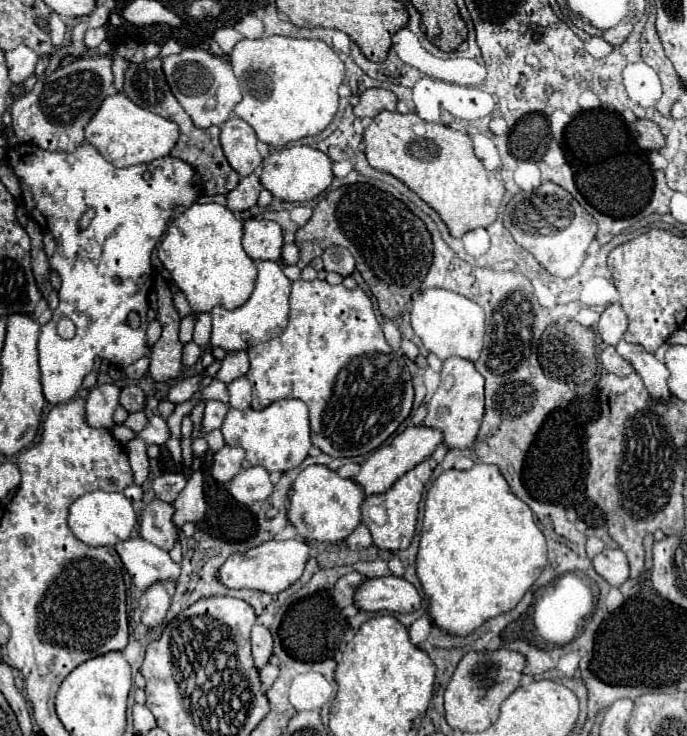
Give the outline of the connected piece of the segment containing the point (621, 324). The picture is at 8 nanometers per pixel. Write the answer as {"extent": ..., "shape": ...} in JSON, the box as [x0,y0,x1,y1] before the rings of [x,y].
{"extent":[598,303,628,345],"shape":[[[612,303],[600,315],[598,333],[606,345],[616,345],[622,339],[622,335],[626,333],[626,325],[628,325],[628,319],[626,319],[626,313],[622,311],[620,303]]]}

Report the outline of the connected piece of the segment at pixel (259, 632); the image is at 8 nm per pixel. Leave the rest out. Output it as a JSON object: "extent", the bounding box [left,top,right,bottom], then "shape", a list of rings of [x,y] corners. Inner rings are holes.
{"extent":[252,625,272,669],"shape":[[[254,625],[252,629],[252,655],[254,655],[254,663],[258,669],[262,669],[270,657],[272,657],[272,633],[268,627],[264,625]]]}

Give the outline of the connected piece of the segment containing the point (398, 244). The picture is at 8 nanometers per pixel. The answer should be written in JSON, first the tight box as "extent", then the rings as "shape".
{"extent":[296,183,432,319],"shape":[[[368,183],[330,191],[316,205],[312,219],[296,231],[296,241],[300,243],[298,263],[310,263],[314,257],[320,257],[324,247],[346,247],[354,255],[356,267],[376,297],[382,315],[388,319],[400,317],[408,309],[412,293],[418,291],[432,265],[432,235],[424,221],[406,203]]]}

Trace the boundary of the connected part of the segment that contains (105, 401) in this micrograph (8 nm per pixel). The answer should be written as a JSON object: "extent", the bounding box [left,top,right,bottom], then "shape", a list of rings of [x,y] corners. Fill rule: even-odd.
{"extent":[86,385,120,429],"shape":[[[98,385],[88,393],[86,399],[86,421],[92,427],[104,427],[112,429],[114,427],[114,409],[118,407],[118,397],[120,397],[120,387],[116,385]]]}

